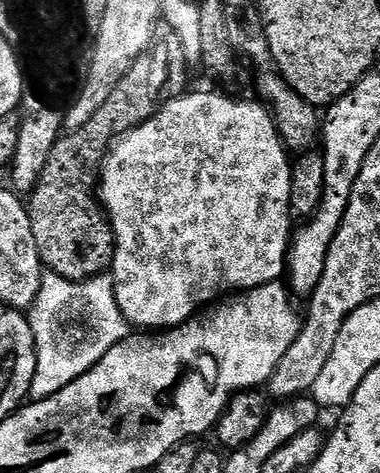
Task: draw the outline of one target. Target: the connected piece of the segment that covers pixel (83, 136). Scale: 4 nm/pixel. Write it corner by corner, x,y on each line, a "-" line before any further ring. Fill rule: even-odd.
169,38
161,39
149,53
135,58
112,97
96,109
96,117
56,141
40,181
29,192
32,237
36,237
38,256
53,274
65,279
93,279
103,274
114,258
114,230
95,188
93,191
90,186
95,186
96,172
115,140
148,122
169,95
183,94
188,60
176,53

